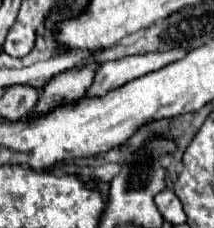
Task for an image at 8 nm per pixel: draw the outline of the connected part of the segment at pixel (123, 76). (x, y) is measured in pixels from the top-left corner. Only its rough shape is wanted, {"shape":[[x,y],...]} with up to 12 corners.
{"shape":[[186,52],[126,56],[104,62],[84,96],[102,96],[118,84],[176,62]]}

